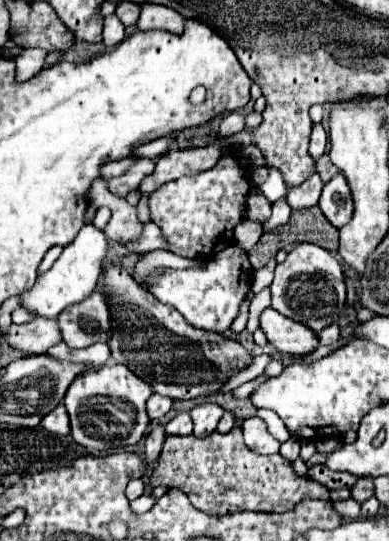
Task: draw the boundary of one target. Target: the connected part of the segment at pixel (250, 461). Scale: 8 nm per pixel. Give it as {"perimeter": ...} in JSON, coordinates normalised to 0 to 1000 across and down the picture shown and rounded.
{"perimeter":[[[599,791],[589,802],[548,799],[548,806],[527,806],[527,813],[506,813],[501,806],[429,806],[419,821],[419,835],[409,843],[404,865],[388,880],[393,898],[429,895],[440,902],[470,906],[501,939],[537,950],[599,950],[599,946],[738,946],[748,943],[779,917],[805,917],[820,924],[846,924],[846,906],[799,884],[769,884],[748,854],[738,854],[722,839],[671,843],[640,832],[625,817],[625,802],[614,791]]]}

